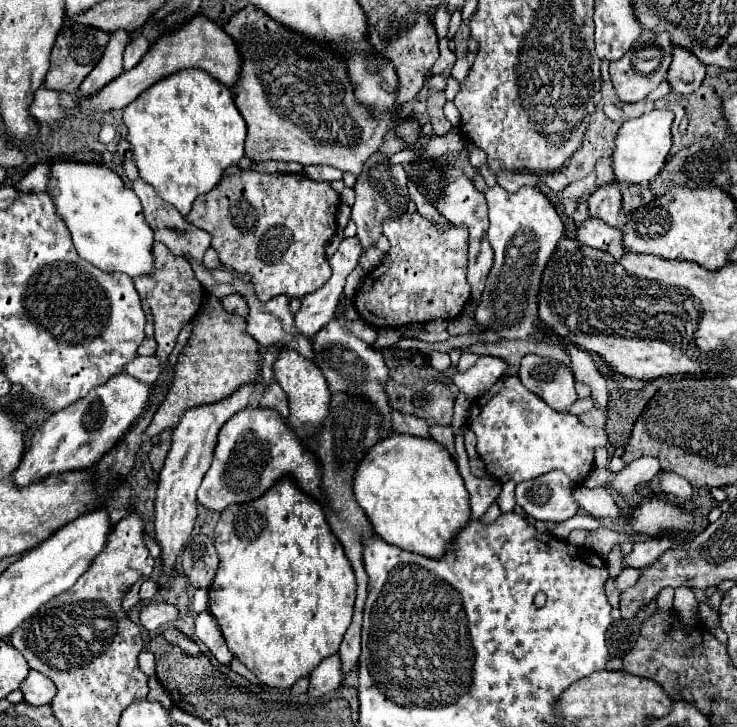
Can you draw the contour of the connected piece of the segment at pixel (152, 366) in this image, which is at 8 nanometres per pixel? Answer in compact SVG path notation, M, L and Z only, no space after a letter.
M137 357L127 365L127 375L143 381L143 383L153 383L159 375L159 363L155 357Z

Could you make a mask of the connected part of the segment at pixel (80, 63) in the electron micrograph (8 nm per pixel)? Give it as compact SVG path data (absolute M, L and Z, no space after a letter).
M65 25L57 35L57 43L51 53L51 67L45 77L45 87L53 89L53 91L67 91L67 93L75 95L79 85L83 83L83 79L95 69L95 63L99 63L99 57L103 57L109 37L111 37L111 33L101 31L97 27Z

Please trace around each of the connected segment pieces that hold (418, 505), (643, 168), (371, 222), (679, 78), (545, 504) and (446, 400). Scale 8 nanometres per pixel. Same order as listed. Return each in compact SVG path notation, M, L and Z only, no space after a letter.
M393 433L381 439L355 473L355 497L367 511L371 525L389 545L441 559L455 545L459 529L471 521L471 505L457 463L449 451L433 441Z
M653 109L643 113L637 119L629 119L621 125L615 137L615 151L613 151L613 173L615 181L619 183L649 183L661 169L669 155L671 147L671 121L673 113L667 109Z
M375 153L367 159L363 173L357 177L355 183L355 205L351 207L351 219L357 225L357 237L363 245L363 249L371 249L377 245L381 237L381 223L383 219L395 219L395 215L403 215L409 205L409 193L407 193L409 177L403 169L403 165L391 165L387 157L381 153Z
M681 47L673 49L673 61L667 71L667 81L671 85L671 91L689 95L701 87L705 75L707 75L705 65L695 55L691 55Z
M551 471L533 481L519 483L515 501L535 521L561 523L579 509L571 497L571 481L561 471Z
M417 349L385 351L383 357L385 357L385 363L389 367L389 381L387 381L387 387L385 387L387 397L389 397L389 405L395 407L397 411L405 413L405 415L423 417L429 423L449 427L451 417L453 417L455 397L451 395L451 389L447 385L433 383L433 377L437 375L437 371L429 365L427 357Z

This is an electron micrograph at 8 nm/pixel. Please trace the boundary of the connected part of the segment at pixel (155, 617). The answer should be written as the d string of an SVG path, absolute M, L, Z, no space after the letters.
M151 601L151 603L147 603L147 607L141 609L141 625L149 631L153 631L165 623L173 623L177 617L179 617L177 607L169 605L169 603Z

